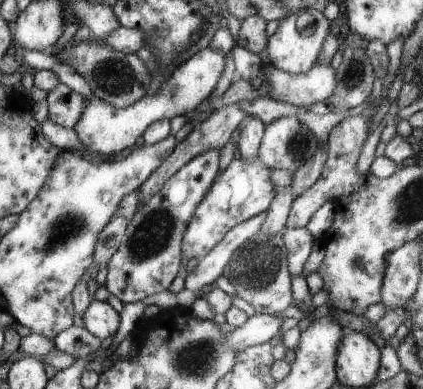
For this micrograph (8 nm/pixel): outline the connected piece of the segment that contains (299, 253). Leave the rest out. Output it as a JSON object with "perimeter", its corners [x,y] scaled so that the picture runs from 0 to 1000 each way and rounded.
{"perimeter":[[[674,586],[664,596],[678,640],[681,692],[690,712],[716,712],[719,681],[740,645],[742,609],[716,586]]]}

